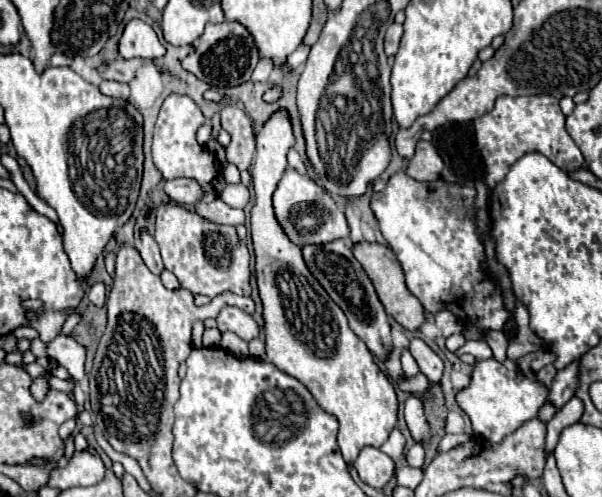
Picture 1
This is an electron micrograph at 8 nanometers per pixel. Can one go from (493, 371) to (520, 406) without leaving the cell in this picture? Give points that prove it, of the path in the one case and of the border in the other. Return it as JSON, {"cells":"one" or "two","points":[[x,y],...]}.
{"cells":"one","points":[[497,393]]}

